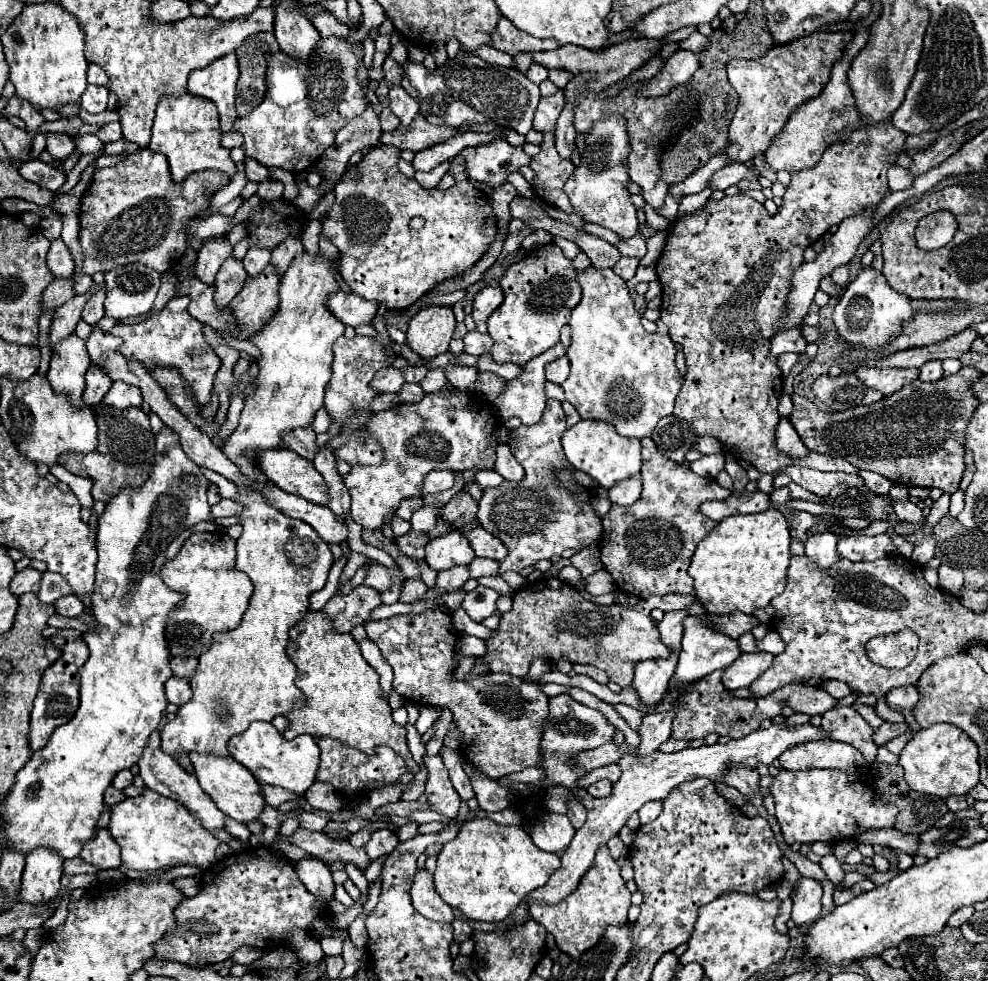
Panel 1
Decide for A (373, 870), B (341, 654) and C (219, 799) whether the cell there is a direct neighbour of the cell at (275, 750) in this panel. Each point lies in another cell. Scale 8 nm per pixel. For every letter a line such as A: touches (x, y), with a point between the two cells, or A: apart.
A: apart
B: touches (297, 736)
C: touches (245, 767)

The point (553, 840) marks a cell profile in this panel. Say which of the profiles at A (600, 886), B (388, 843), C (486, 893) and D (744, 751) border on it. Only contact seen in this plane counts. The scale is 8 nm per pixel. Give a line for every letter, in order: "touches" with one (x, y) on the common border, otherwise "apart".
A: apart
B: apart
C: touches (535, 843)
D: touches (569, 843)

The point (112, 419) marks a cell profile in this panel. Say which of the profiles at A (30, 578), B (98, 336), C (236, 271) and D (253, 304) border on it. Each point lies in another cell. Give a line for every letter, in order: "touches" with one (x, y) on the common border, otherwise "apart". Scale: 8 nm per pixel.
A: apart
B: apart
C: apart
D: apart

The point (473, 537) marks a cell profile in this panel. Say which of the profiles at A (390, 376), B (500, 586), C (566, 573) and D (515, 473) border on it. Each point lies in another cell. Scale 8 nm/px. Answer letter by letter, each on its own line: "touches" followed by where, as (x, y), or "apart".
A: apart
B: apart
C: apart
D: apart

